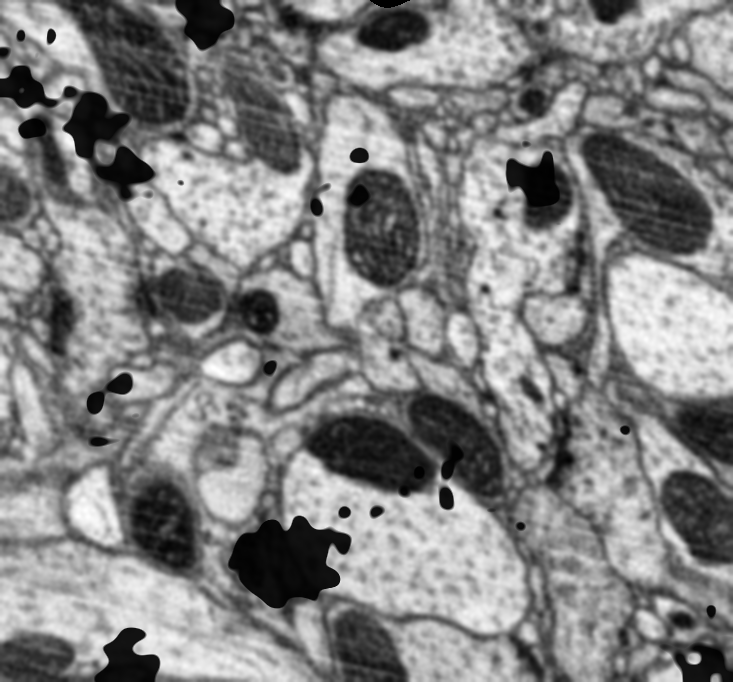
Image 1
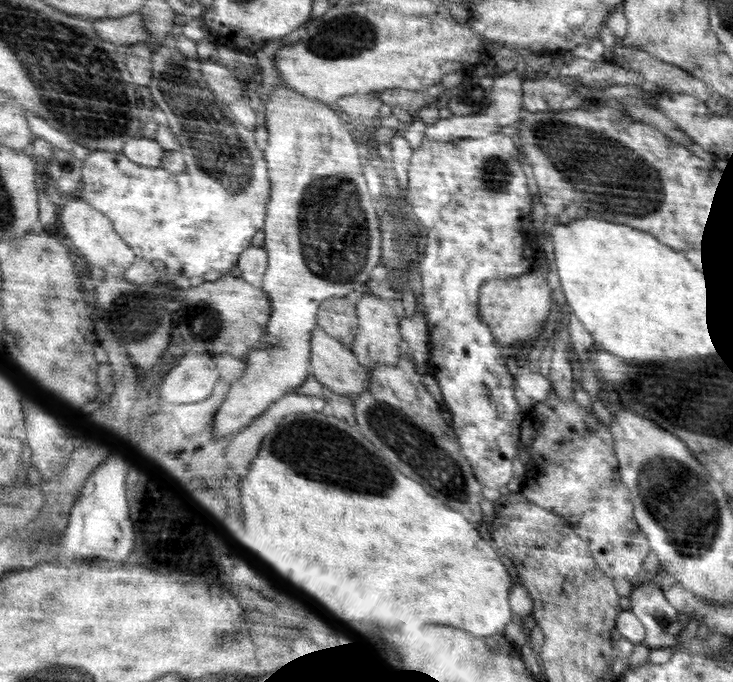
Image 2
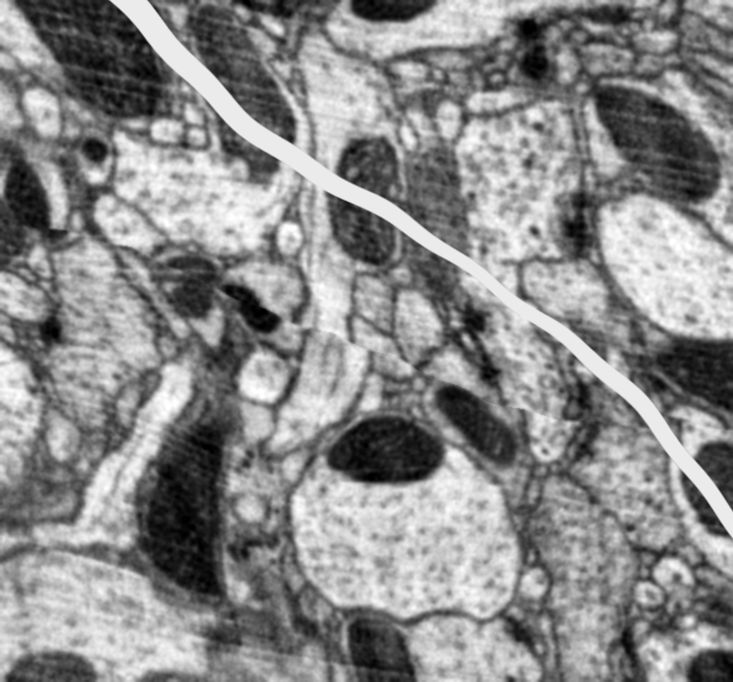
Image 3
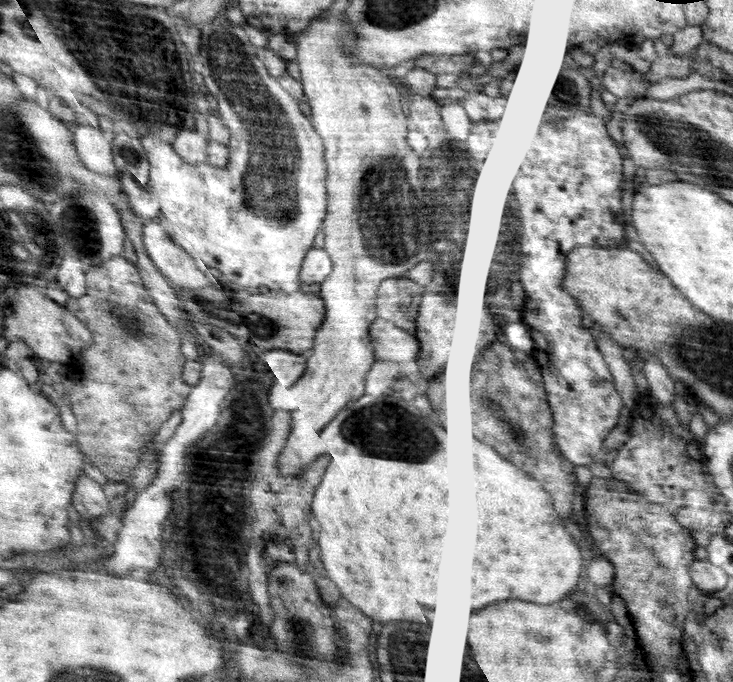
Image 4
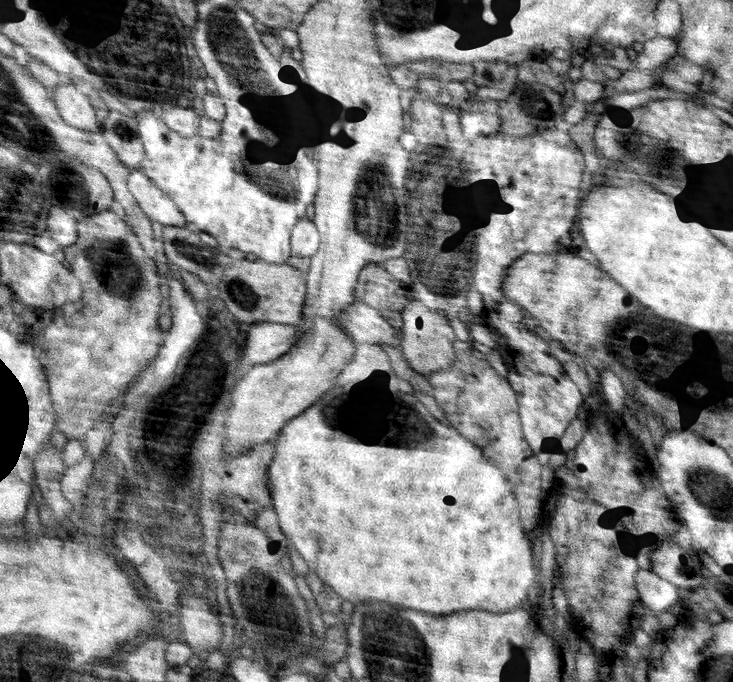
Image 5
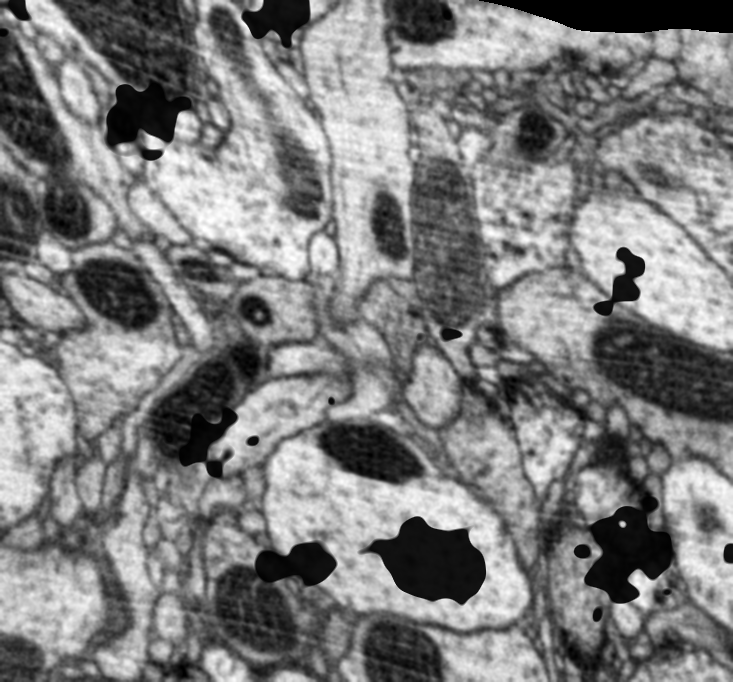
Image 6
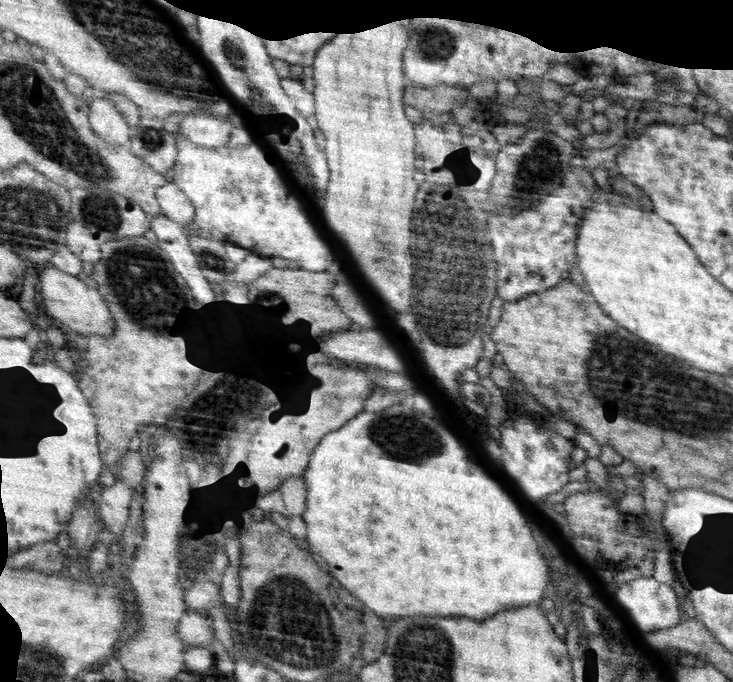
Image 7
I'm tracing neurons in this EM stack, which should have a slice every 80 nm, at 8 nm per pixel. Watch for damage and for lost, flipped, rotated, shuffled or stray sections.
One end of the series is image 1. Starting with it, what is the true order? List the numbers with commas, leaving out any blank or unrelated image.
1, 2, 3, 4, 5, 6, 7

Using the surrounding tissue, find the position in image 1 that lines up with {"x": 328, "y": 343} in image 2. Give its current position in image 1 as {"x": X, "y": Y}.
{"x": 374, "y": 342}

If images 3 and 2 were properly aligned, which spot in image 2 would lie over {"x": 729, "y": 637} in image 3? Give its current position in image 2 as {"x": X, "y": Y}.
{"x": 708, "y": 671}

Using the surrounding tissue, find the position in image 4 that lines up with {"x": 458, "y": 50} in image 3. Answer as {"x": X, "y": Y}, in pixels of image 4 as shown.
{"x": 458, "y": 56}

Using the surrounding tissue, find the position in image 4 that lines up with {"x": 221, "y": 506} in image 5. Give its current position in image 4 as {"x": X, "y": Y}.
{"x": 266, "y": 543}

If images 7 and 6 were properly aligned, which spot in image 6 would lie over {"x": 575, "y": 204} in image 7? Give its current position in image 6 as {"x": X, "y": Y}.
{"x": 561, "y": 184}

